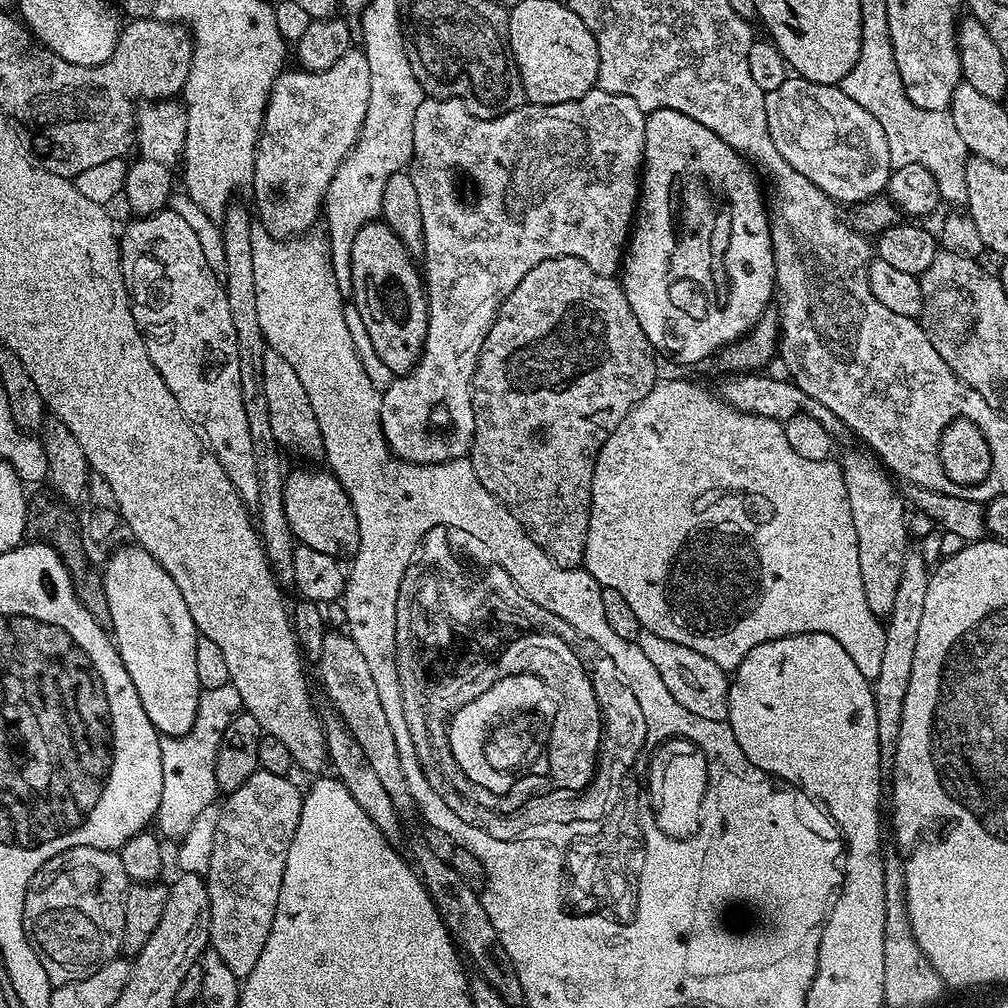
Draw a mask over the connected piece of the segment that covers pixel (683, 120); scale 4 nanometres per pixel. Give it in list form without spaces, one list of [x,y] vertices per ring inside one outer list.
[[[663,108],[647,113],[646,142],[644,143],[644,166],[642,169],[642,195],[639,197],[636,214],[632,222],[632,231],[628,237],[624,259],[622,261],[622,283],[626,302],[630,302],[630,310],[634,310],[634,318],[638,318],[638,326],[646,330],[646,338],[652,343],[657,353],[665,352],[684,364],[696,364],[707,356],[715,357],[721,348],[747,334],[757,324],[760,317],[769,311],[774,300],[776,287],[776,267],[772,253],[772,226],[769,213],[766,211],[766,200],[760,197],[760,188],[756,185],[757,173],[753,165],[739,152],[732,149],[714,130],[706,130],[702,122],[694,122],[686,114],[678,110]]]

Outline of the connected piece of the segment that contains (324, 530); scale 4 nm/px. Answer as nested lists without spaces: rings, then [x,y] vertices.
[[[331,471],[324,472],[291,472],[284,478],[284,509],[286,510],[286,522],[290,522],[290,530],[293,537],[299,543],[310,546],[314,550],[322,550],[322,554],[330,554],[337,558],[351,558],[360,549],[360,531],[358,530],[358,518],[354,514],[354,506],[342,490],[338,478]]]

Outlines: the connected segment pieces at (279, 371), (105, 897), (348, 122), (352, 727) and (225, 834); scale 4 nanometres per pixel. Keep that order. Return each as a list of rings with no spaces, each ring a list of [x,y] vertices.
[[[268,350],[262,358],[262,386],[266,389],[266,407],[270,409],[270,430],[281,449],[289,448],[300,456],[319,457],[325,449],[322,434],[318,430],[318,418],[306,398],[306,390],[294,374],[294,366],[282,358],[282,354]]]
[[[78,846],[60,852],[50,862],[46,862],[32,875],[26,890],[24,903],[24,929],[28,935],[28,945],[36,951],[42,962],[42,970],[50,974],[53,986],[78,982],[90,978],[106,962],[117,959],[122,952],[124,933],[124,893],[130,881],[126,870],[122,870],[119,851],[110,848]]]
[[[356,46],[349,48],[346,54],[342,54],[342,58],[338,58],[338,62],[334,62],[334,66],[330,66],[326,70],[318,70],[317,72],[306,72],[303,70],[295,70],[296,72],[281,71],[276,77],[274,86],[268,95],[268,105],[264,111],[264,121],[260,126],[260,137],[256,143],[256,157],[254,158],[254,170],[252,171],[252,182],[250,191],[256,199],[255,215],[258,217],[259,223],[270,235],[276,237],[277,240],[286,240],[303,236],[309,231],[308,228],[312,223],[317,222],[322,212],[324,195],[330,186],[330,178],[334,178],[334,170],[338,170],[338,166],[342,162],[342,158],[346,158],[346,154],[356,145],[360,138],[362,130],[362,122],[366,118],[366,110],[370,102],[370,69],[367,62],[366,54]]]
[[[327,631],[319,652],[316,654],[319,662],[320,678],[333,711],[346,722],[347,729],[354,735],[355,741],[362,748],[366,760],[374,769],[398,808],[404,808],[411,803],[405,779],[402,778],[401,759],[398,758],[397,743],[394,741],[393,728],[387,721],[386,712],[378,697],[378,688],[371,677],[366,658],[359,653],[358,646],[349,635],[341,631]]]
[[[257,770],[254,774],[250,774],[250,778],[246,778],[246,782],[242,782],[242,786],[238,786],[238,790],[227,793],[225,800],[228,801],[219,805],[218,830],[214,830],[214,850],[210,850],[210,866],[206,877],[208,893],[210,894],[210,934],[208,939],[210,946],[218,954],[218,958],[222,958],[222,962],[226,962],[226,966],[230,966],[230,970],[234,970],[234,974],[238,978],[243,978],[250,974],[250,970],[254,970],[254,965],[258,962],[258,954],[262,954],[262,946],[266,946],[270,926],[274,926],[274,910],[278,906],[278,894],[282,890],[282,874],[286,870],[286,858],[290,854],[290,842],[294,842],[294,830],[298,830],[298,818],[302,814],[304,797],[301,789],[296,789],[296,784],[292,778]]]

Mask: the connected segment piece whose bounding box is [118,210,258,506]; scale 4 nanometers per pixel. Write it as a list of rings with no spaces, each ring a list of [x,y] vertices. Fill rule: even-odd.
[[[171,210],[132,218],[132,221],[125,226],[124,232],[122,228],[118,239],[120,241],[120,265],[124,275],[124,284],[128,287],[128,299],[132,301],[134,322],[142,334],[144,345],[150,354],[150,362],[154,362],[158,374],[162,374],[162,382],[166,382],[170,394],[174,394],[174,402],[178,402],[182,414],[198,429],[204,443],[214,454],[214,458],[218,458],[222,470],[226,470],[226,478],[230,478],[230,482],[234,486],[234,490],[238,490],[242,502],[249,506],[256,505],[258,502],[258,466],[254,458],[254,442],[250,438],[250,422],[246,422],[246,410],[242,407],[240,371],[238,370],[238,334],[234,334],[234,321],[230,319],[230,302],[226,302],[223,279],[213,270],[210,262],[206,262],[206,254],[202,254],[198,234],[194,234],[194,229],[179,214],[174,214]]]

